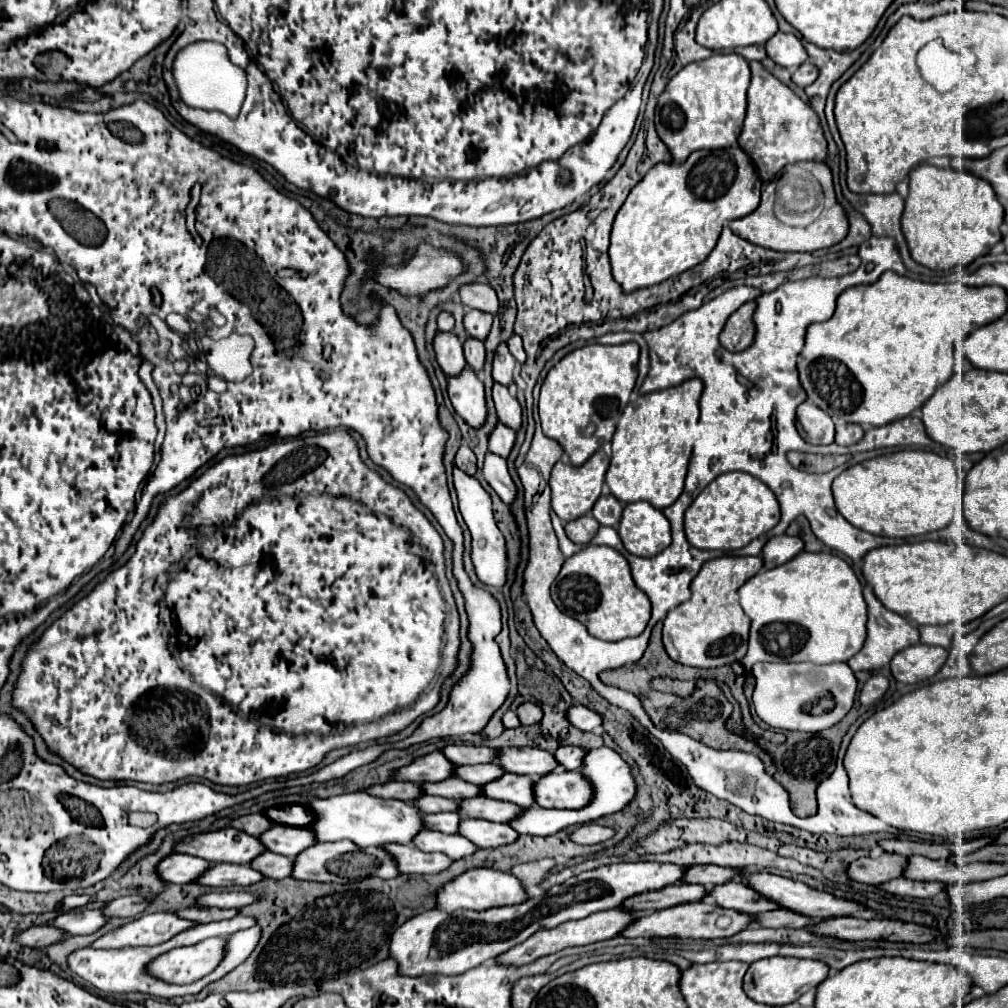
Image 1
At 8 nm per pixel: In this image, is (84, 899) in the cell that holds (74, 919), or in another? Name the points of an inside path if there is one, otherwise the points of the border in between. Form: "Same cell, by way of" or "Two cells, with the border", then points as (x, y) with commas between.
Two cells, with the border (59, 913), (61, 913), (62, 911), (83, 909), (84, 907), (88, 907), (91, 905)

